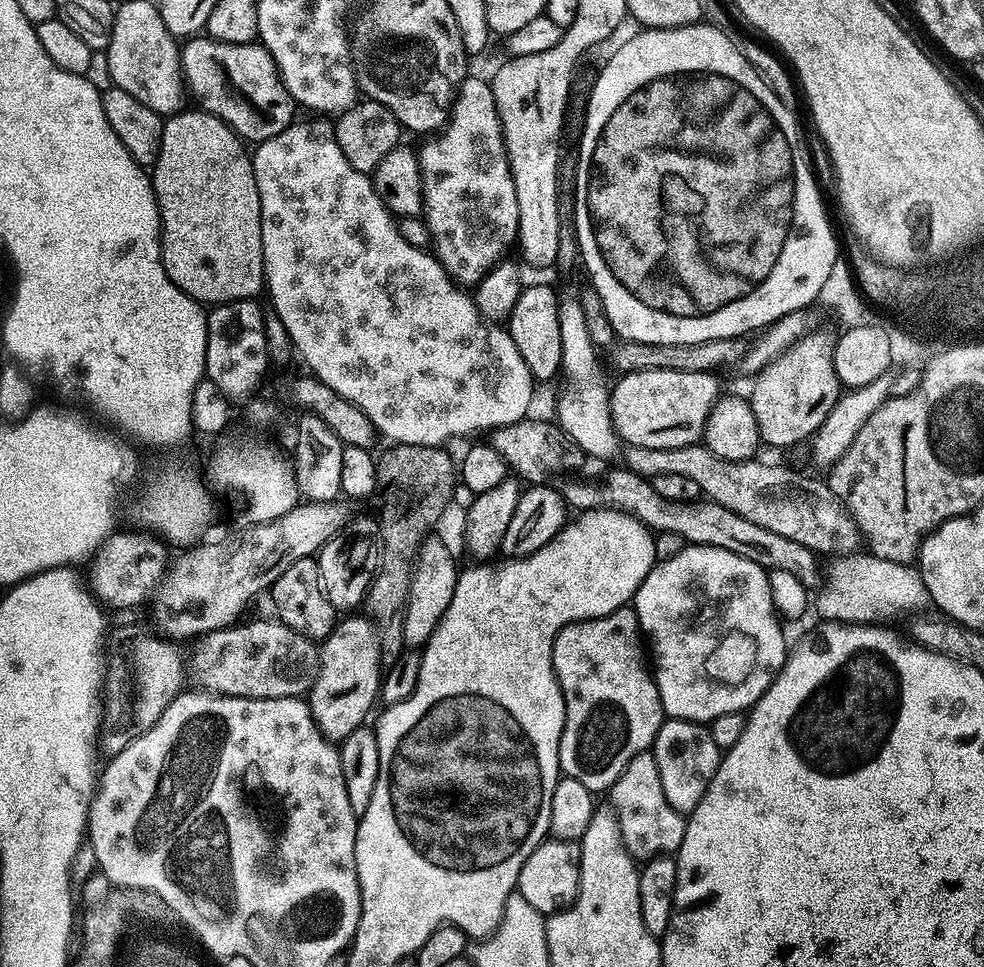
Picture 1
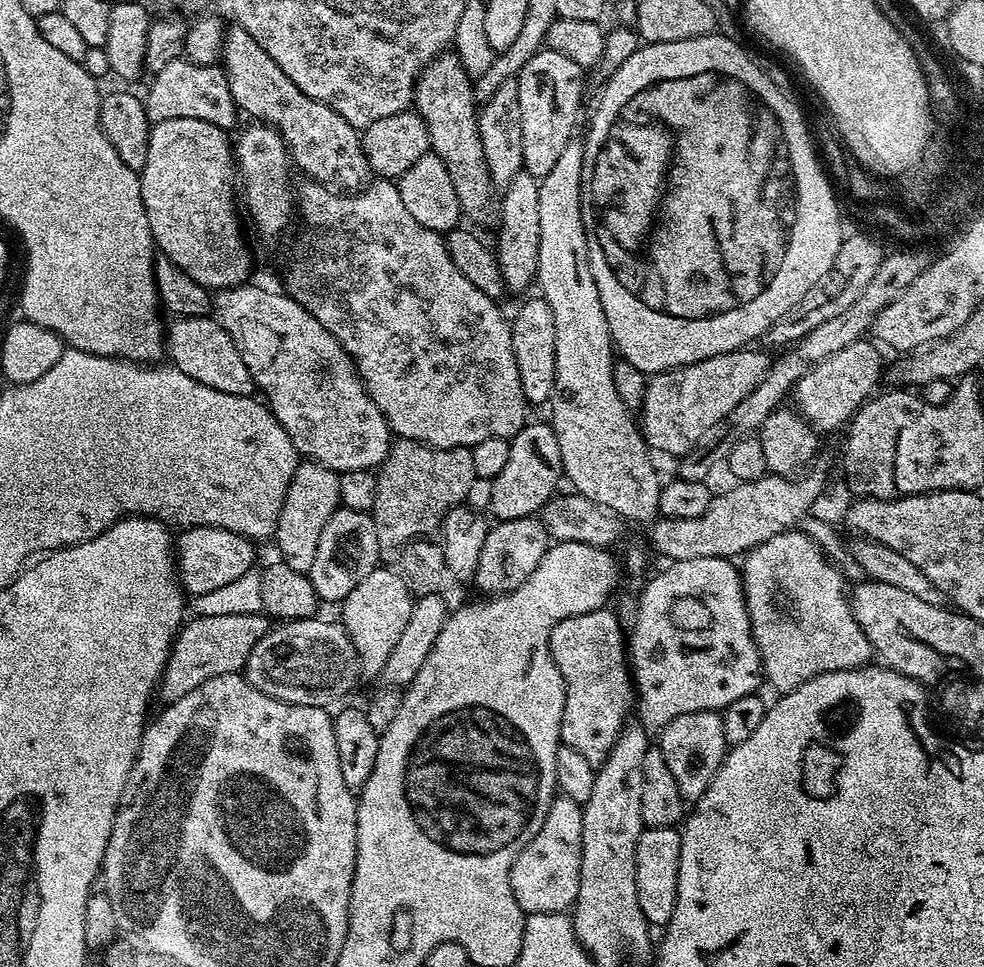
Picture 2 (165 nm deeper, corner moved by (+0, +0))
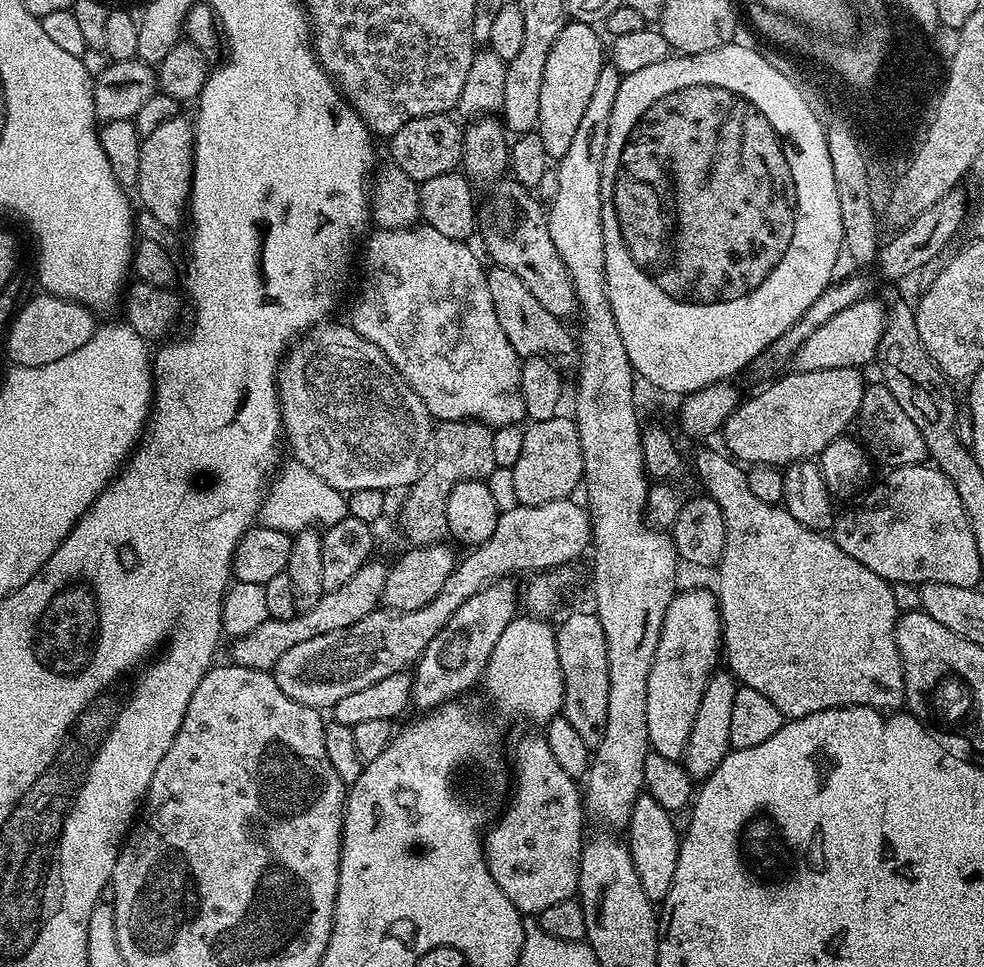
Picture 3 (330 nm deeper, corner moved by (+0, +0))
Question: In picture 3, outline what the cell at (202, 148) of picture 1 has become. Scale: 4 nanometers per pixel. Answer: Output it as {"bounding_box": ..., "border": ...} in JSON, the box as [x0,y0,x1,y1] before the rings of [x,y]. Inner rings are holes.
{"bounding_box":[135,114,196,228],"border":[[[180,114],[173,115],[171,120],[162,122],[140,142],[140,161],[138,162],[138,178],[135,191],[140,191],[140,200],[144,208],[164,228],[172,228],[180,219],[185,219],[186,209],[192,194],[192,159],[196,153],[196,134],[191,119],[183,120]]]}

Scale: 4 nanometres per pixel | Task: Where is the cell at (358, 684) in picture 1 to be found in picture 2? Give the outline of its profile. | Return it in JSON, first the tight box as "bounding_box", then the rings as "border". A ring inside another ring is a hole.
{"bounding_box":[339,566,414,677],"border":[[[376,566],[373,567],[370,574],[366,574],[366,578],[362,578],[362,582],[358,582],[358,586],[354,586],[354,590],[350,590],[350,594],[339,605],[339,623],[344,625],[346,634],[354,646],[358,668],[363,675],[365,672],[368,676],[379,677],[383,673],[386,666],[386,658],[390,658],[390,654],[394,650],[394,645],[398,643],[398,637],[402,635],[406,622],[410,622],[410,610],[413,603],[414,593],[401,576],[390,568]]]}

